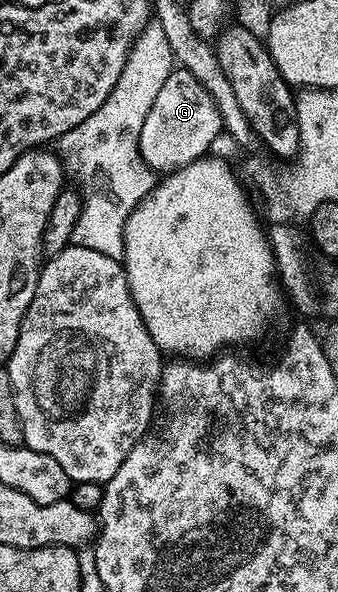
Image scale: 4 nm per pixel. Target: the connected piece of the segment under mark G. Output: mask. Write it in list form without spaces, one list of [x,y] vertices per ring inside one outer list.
[[[175,69],[167,77],[163,89],[155,96],[155,102],[143,121],[139,137],[141,159],[146,167],[159,175],[166,175],[185,168],[209,152],[213,139],[223,131],[222,118],[207,93],[195,77],[184,69]]]

